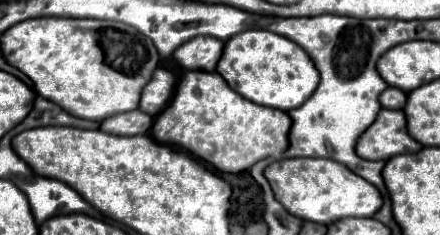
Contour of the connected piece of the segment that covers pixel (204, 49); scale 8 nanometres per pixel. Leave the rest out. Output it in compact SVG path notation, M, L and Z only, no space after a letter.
M195 37L181 45L181 49L173 51L173 59L185 69L201 69L215 71L217 61L223 53L223 41L215 37Z

